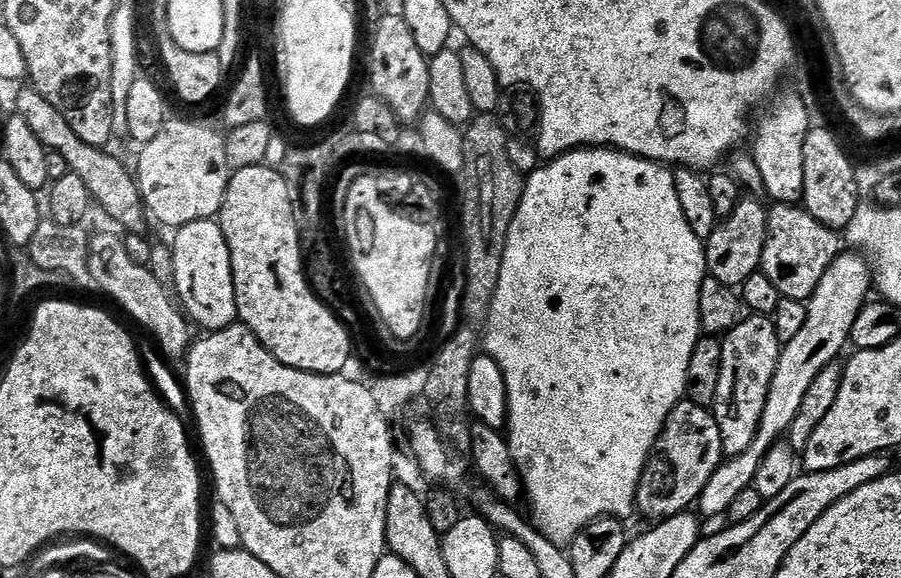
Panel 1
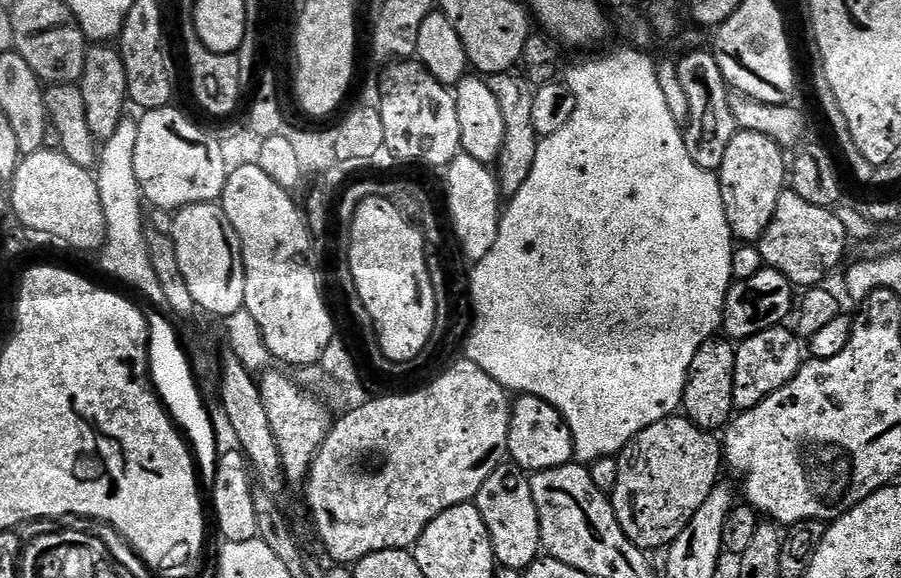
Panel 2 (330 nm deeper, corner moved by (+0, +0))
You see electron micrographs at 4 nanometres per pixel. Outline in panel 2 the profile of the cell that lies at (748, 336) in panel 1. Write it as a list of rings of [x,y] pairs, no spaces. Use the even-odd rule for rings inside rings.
[[[784,326],[762,330],[761,333],[754,334],[753,337],[743,341],[736,348],[736,361],[734,362],[734,398],[733,405],[740,410],[751,410],[758,407],[766,397],[774,394],[774,390],[778,390],[782,386],[786,386],[796,375],[802,363],[800,357],[800,348],[802,352],[802,344],[798,339],[795,331],[787,330]]]

